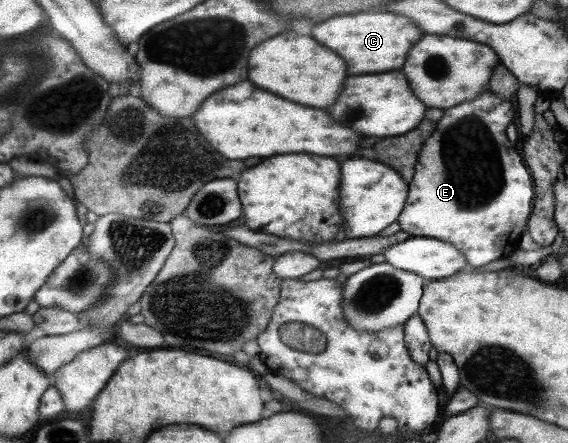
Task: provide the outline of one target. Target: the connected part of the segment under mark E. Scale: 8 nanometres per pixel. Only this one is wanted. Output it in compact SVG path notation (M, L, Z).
M484 91L474 101L446 109L436 123L436 131L422 145L412 181L409 199L398 223L411 237L432 237L450 242L467 259L469 269L478 269L496 259L510 258L520 243L534 207L534 183L522 155L506 137L508 123L514 123L516 109L512 100Z

